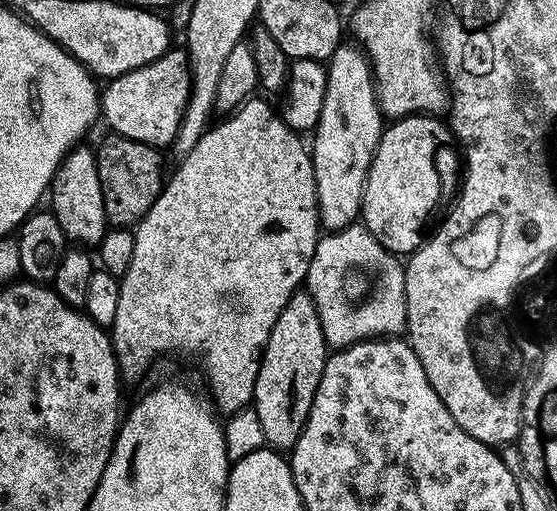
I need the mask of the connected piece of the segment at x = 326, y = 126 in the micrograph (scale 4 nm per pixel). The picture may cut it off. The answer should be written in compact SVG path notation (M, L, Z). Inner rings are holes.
M341 43L334 50L332 57L326 61L326 68L326 95L322 101L322 115L314 130L316 138L310 141L310 152L316 180L320 223L325 230L335 231L357 224L366 175L370 171L372 156L380 142L380 134L386 128L386 121L380 112L380 100L376 98L376 78L372 76L372 62L368 60L368 55L363 49L352 43Z

